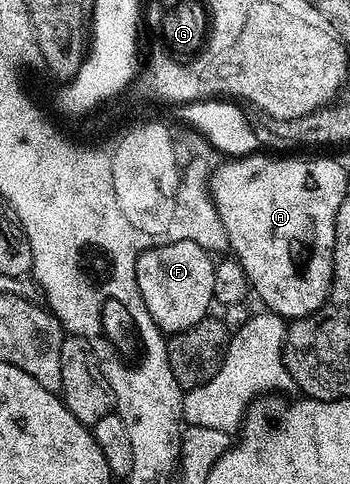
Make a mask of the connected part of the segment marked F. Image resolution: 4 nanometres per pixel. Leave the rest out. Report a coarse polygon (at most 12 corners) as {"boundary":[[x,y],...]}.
{"boundary":[[199,242],[142,250],[138,290],[170,335],[212,308],[214,258]]}

